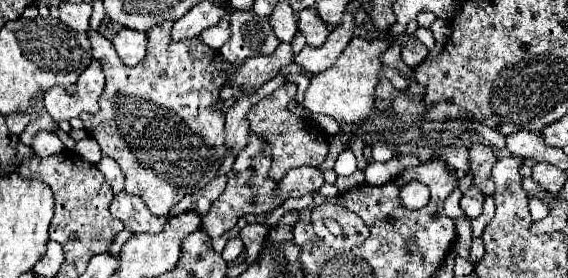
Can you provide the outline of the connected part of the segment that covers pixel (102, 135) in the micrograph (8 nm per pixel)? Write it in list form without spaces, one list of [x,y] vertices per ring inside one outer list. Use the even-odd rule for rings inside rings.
[[[164,21],[162,25],[154,25],[148,31],[148,35],[152,35],[148,53],[144,61],[136,67],[122,65],[118,61],[114,45],[98,31],[88,29],[92,41],[92,55],[96,61],[102,63],[102,69],[106,73],[106,89],[100,95],[100,111],[96,114],[82,113],[79,116],[86,133],[92,139],[98,139],[102,155],[112,157],[120,165],[126,177],[124,191],[130,195],[138,195],[154,215],[168,215],[170,207],[178,203],[184,195],[196,193],[196,189],[202,189],[208,181],[216,177],[226,155],[226,145],[224,145],[224,113],[212,109],[212,105],[220,101],[222,87],[232,81],[242,89],[254,91],[264,81],[270,81],[284,65],[288,65],[294,55],[290,43],[280,43],[272,55],[250,57],[242,69],[236,69],[234,65],[228,65],[228,61],[220,59],[218,51],[204,45],[200,37],[174,43],[170,39],[170,29],[172,21]]]

